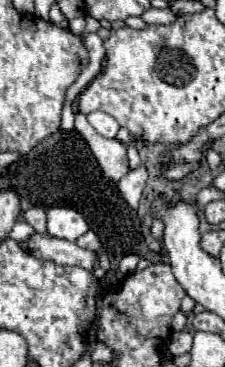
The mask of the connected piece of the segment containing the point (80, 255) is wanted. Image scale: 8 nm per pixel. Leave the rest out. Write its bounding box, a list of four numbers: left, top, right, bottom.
[20,233,98,271]

